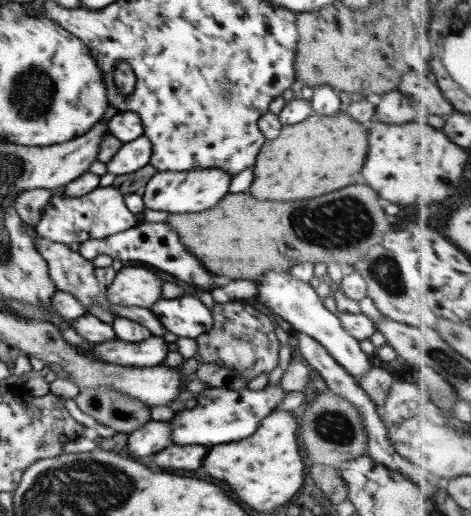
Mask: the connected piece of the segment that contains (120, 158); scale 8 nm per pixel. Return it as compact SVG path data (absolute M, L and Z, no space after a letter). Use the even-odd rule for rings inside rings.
M144 135L121 144L119 150L111 156L111 160L105 163L106 173L119 176L133 172L149 163L150 153L151 143Z

